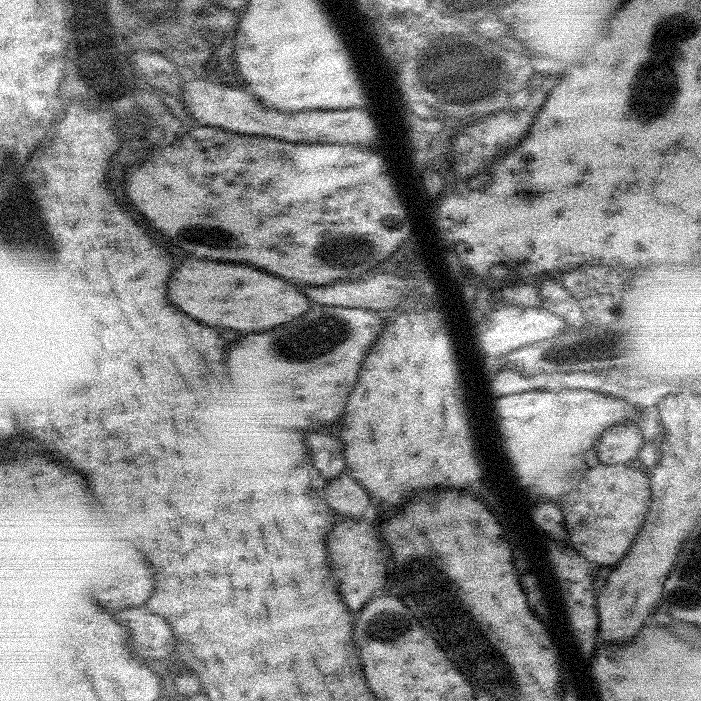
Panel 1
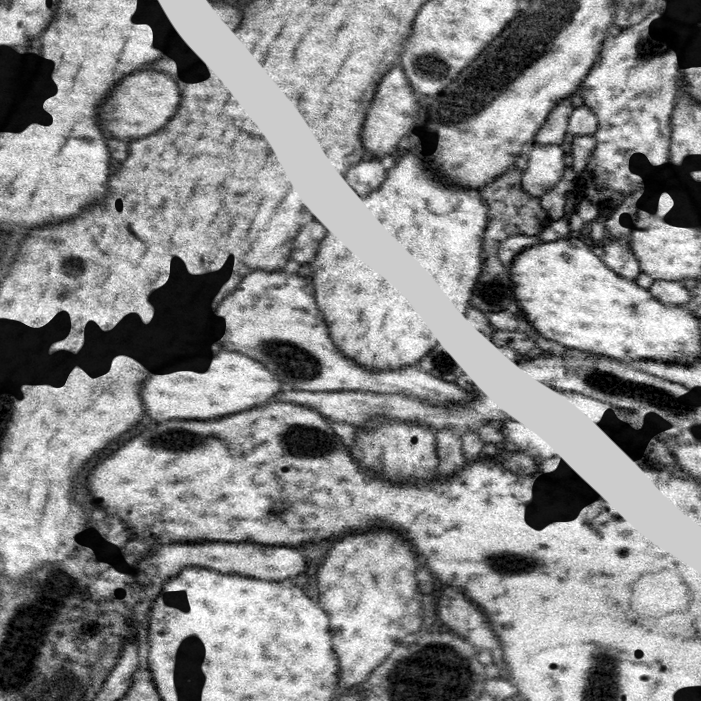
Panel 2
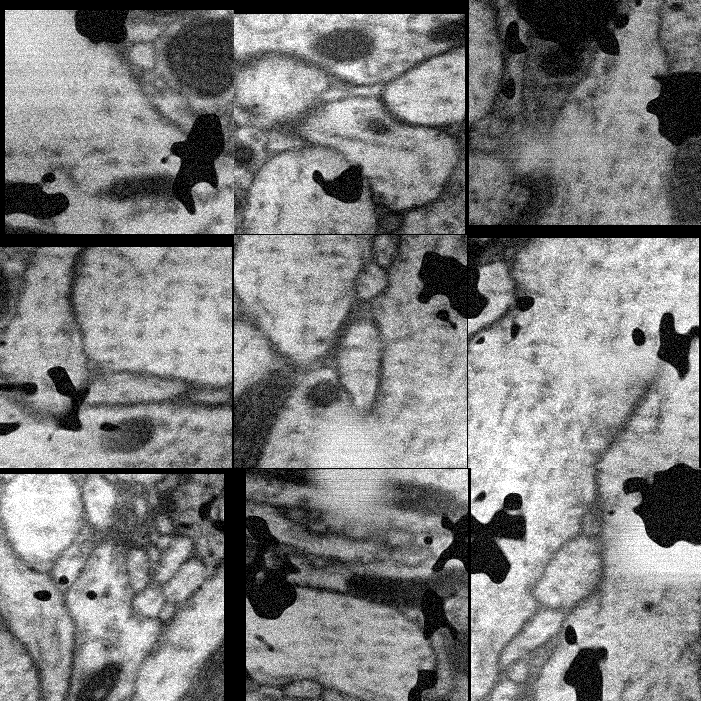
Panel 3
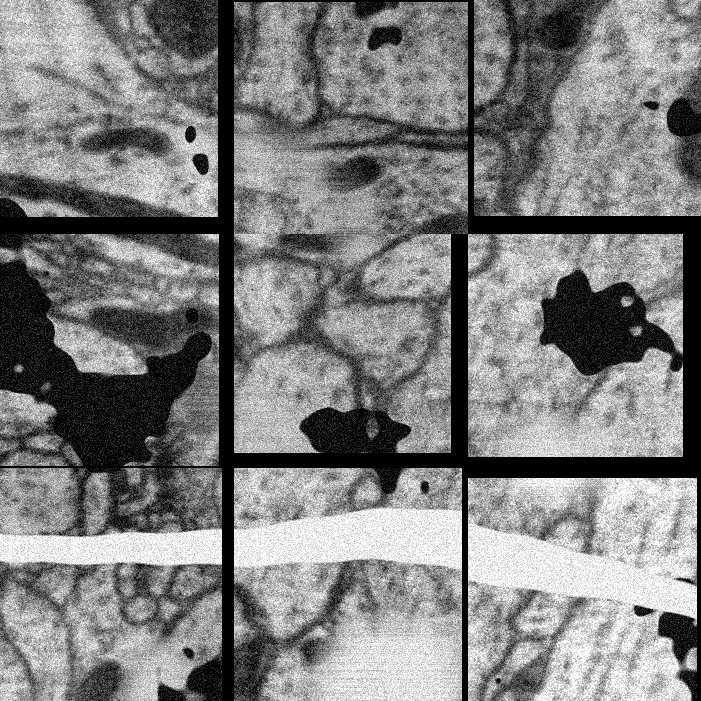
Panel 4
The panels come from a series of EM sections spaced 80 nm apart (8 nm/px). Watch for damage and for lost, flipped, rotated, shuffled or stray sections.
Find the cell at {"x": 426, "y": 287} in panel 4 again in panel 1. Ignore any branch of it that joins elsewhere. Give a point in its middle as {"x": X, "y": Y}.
{"x": 227, "y": 297}

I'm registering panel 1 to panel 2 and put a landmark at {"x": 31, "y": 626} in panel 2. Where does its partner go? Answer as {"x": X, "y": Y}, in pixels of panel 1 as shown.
{"x": 101, "y": 25}

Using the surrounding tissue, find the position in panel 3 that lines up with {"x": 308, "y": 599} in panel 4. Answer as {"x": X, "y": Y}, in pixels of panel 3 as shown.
{"x": 315, "y": 343}

